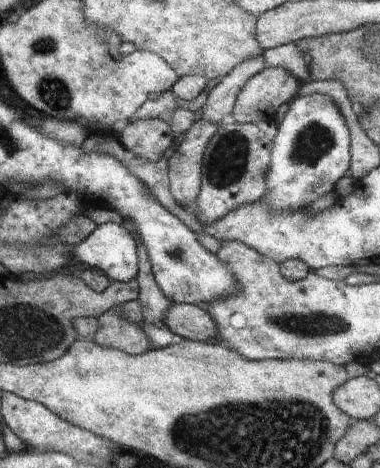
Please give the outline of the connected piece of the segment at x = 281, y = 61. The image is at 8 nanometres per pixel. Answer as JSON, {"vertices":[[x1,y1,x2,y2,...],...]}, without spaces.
{"vertices":[[296,43,281,45,277,48,265,50,262,54,265,68,280,68,299,83,312,81,307,65,304,63,304,55,298,51]]}

